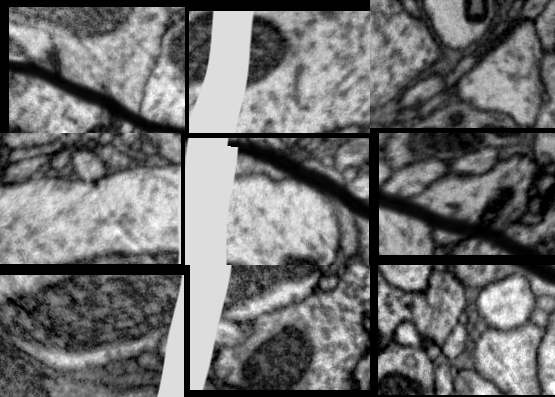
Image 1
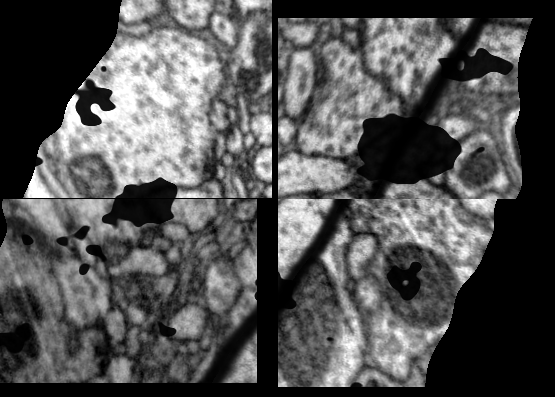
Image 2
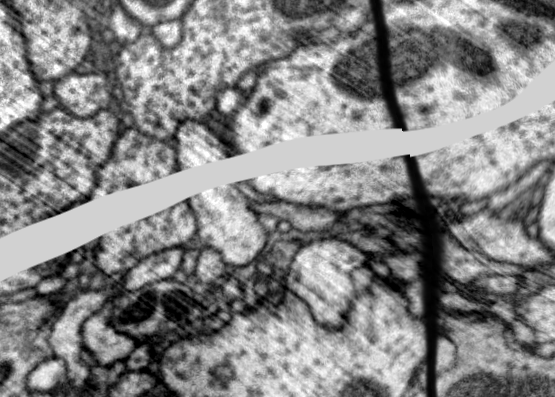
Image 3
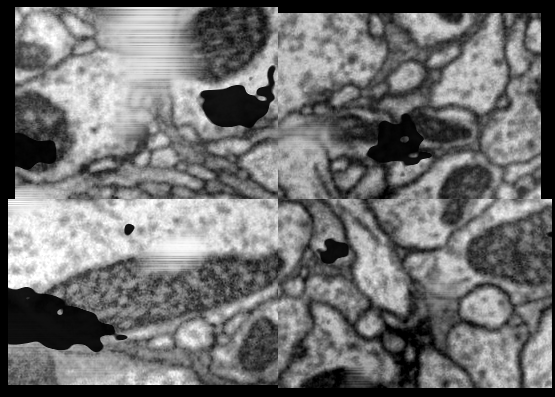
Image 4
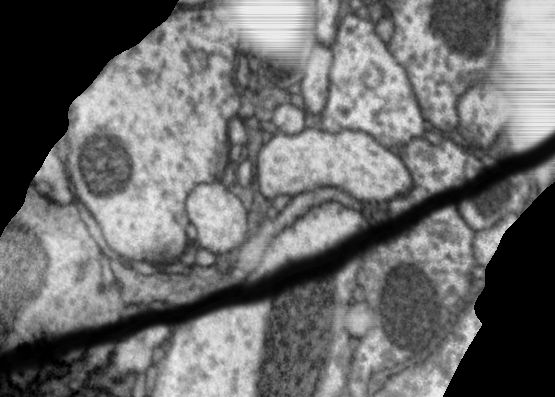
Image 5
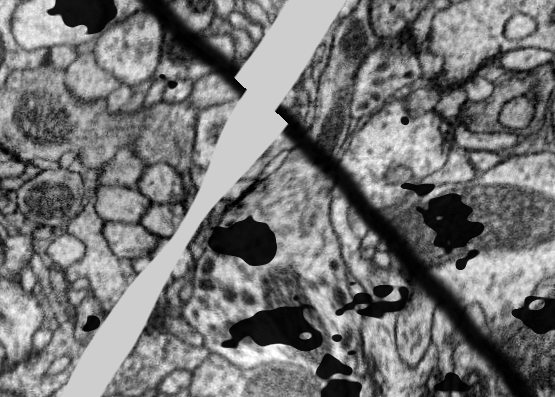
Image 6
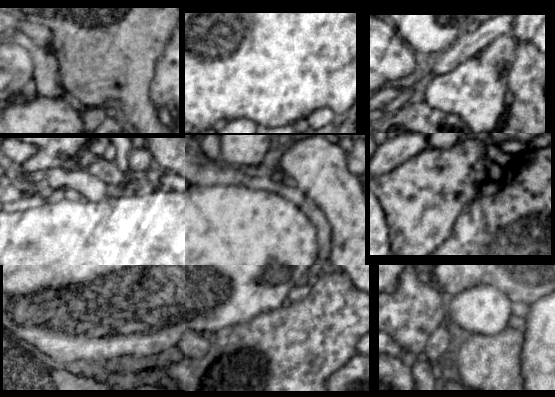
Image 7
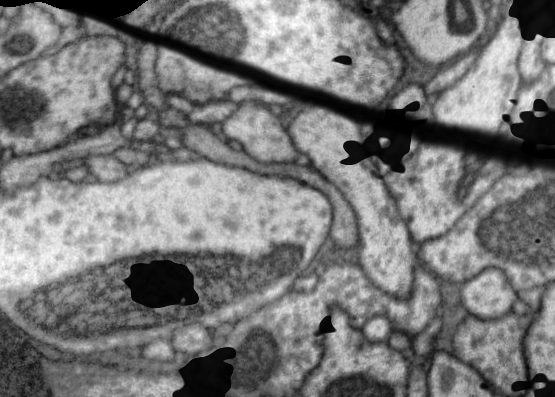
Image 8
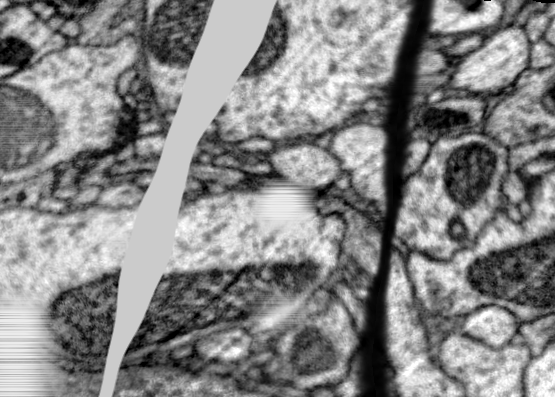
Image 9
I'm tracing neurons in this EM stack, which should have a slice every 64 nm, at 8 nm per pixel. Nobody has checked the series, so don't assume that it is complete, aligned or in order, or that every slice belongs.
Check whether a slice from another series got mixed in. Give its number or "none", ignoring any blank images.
6

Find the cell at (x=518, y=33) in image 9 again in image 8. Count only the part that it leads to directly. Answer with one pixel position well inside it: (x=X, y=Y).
(x=480, y=102)

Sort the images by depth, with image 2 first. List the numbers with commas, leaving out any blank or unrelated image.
2, 3, 5, 7, 1, 8, 4, 9

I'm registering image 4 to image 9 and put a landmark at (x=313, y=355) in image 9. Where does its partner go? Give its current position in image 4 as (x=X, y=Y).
(x=265, y=340)

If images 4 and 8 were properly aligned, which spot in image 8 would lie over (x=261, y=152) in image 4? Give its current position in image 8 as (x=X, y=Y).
(x=249, y=122)

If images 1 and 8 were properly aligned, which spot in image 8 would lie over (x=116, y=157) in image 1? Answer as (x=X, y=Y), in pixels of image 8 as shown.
(x=126, y=154)

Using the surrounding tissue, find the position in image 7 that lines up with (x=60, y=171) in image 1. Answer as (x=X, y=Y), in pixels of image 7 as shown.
(x=68, y=195)

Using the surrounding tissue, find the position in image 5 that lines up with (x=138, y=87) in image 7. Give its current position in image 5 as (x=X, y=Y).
(x=117, y=279)

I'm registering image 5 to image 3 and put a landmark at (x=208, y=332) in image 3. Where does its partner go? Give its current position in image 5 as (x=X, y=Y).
(x=237, y=76)

